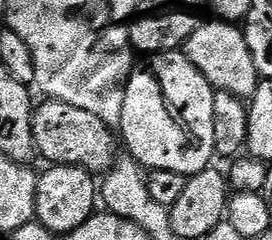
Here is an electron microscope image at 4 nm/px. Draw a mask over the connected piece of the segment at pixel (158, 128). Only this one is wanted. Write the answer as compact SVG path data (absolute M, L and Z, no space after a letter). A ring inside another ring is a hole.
M178 50L176 52L160 52L158 56L148 57L148 59L146 59L144 62L146 64L143 65L142 68L141 65L134 67L133 72L129 76L129 80L125 83L125 97L123 98L123 114L121 115L121 122L119 125L119 131L121 131L122 136L122 137L120 136L120 139L123 141L123 144L124 144L123 139L125 139L125 144L127 147L129 147L126 148L128 155L132 156L133 159L136 160L137 163L141 165L142 169L152 170L155 172L158 172L159 170L175 170L175 174L183 174L184 176L186 176L186 178L194 176L195 174L199 174L200 172L203 171L204 168L210 167L210 165L212 165L215 160L215 106L213 105L213 94L215 89L213 89L207 82L207 78L203 78L203 74L199 74L199 70L195 70L195 66L192 64L192 62L190 62L189 59L185 57L184 51Z

